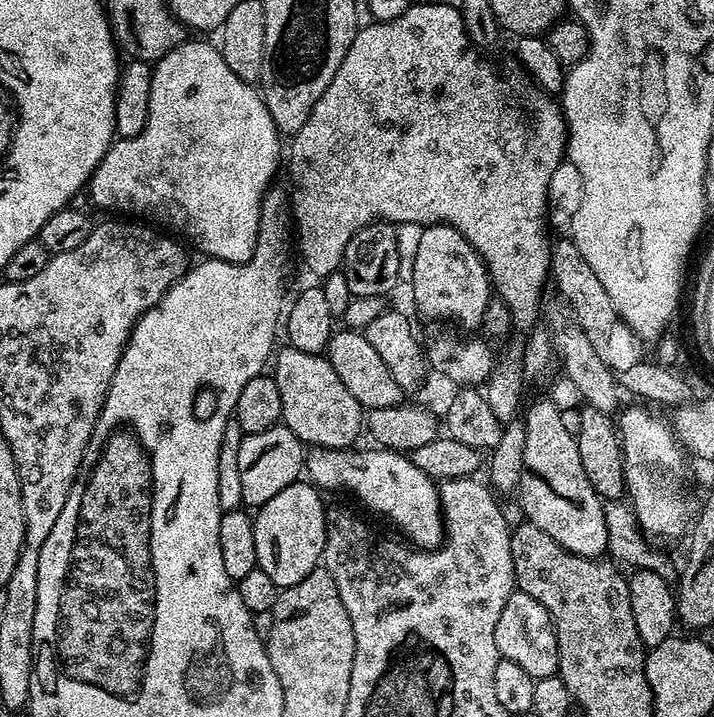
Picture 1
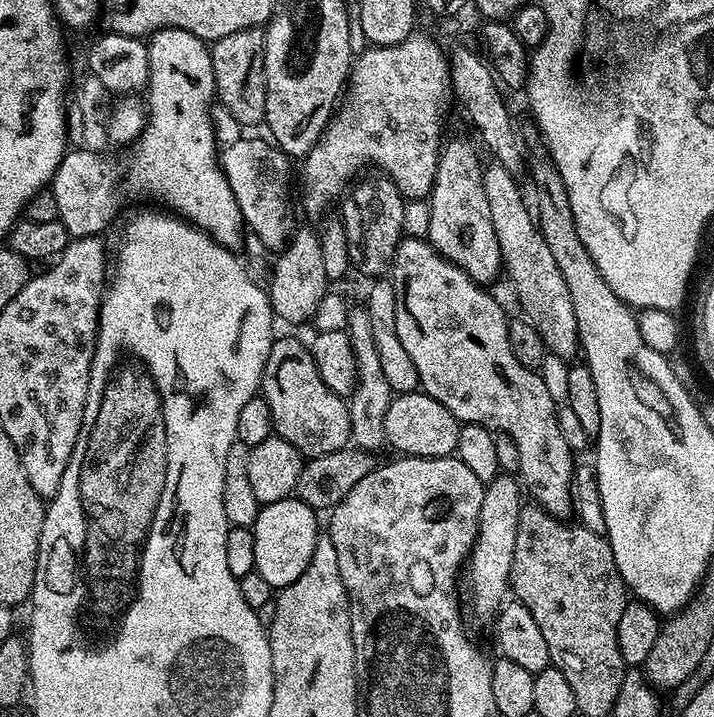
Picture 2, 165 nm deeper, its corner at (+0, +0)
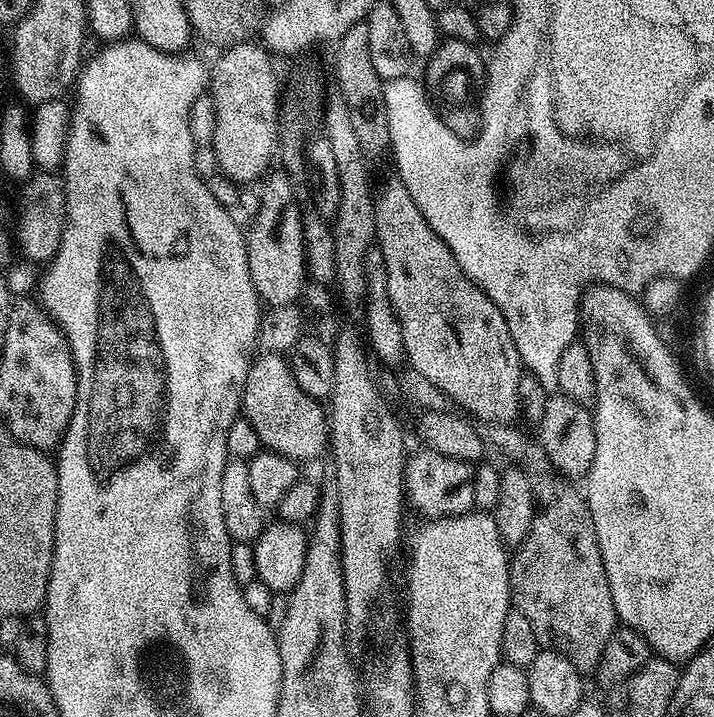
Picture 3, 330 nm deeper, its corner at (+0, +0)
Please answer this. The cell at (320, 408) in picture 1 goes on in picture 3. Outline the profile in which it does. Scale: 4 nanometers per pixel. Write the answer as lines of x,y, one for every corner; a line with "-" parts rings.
264,352
249,363
242,415
250,422
250,426
254,426
261,445
267,451
277,452
291,460
312,460
323,448
325,451
329,447
329,413
321,401
310,398
310,394
298,386
291,363
283,355

